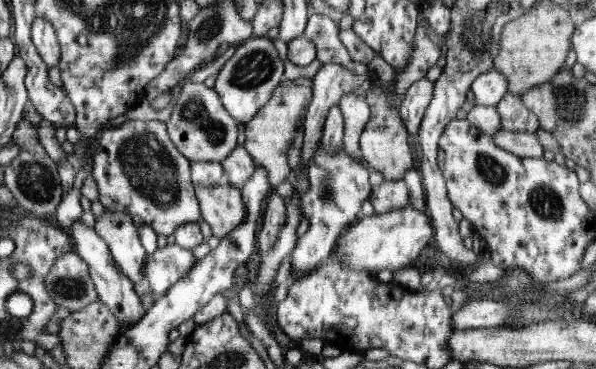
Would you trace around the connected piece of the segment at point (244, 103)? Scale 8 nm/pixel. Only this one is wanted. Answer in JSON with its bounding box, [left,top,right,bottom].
[213,37,284,125]

